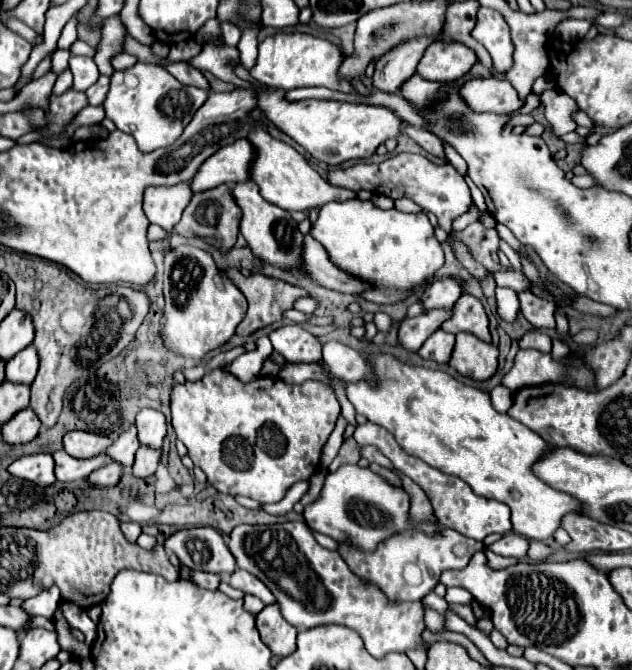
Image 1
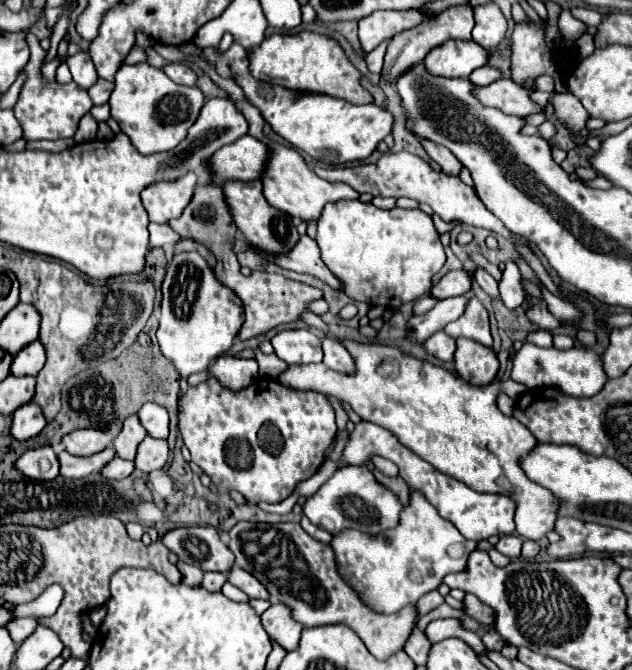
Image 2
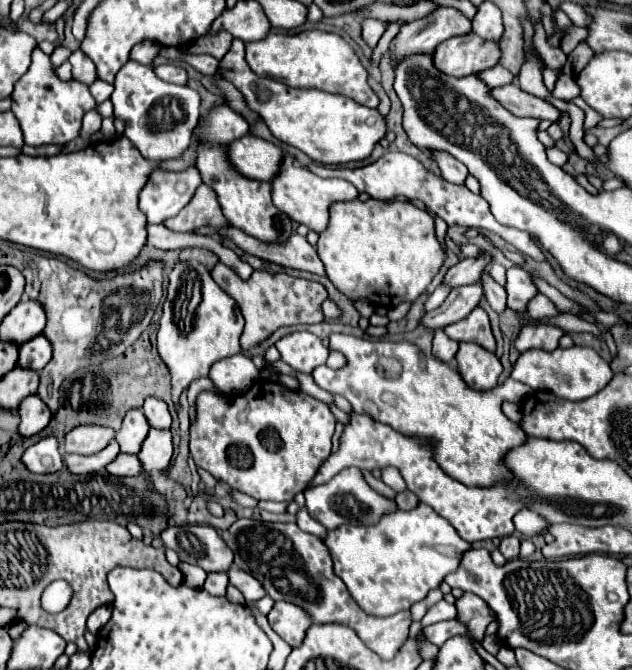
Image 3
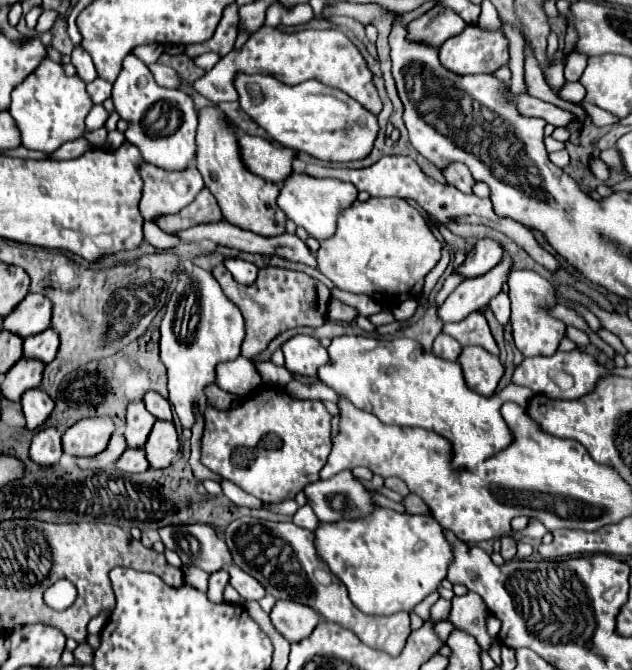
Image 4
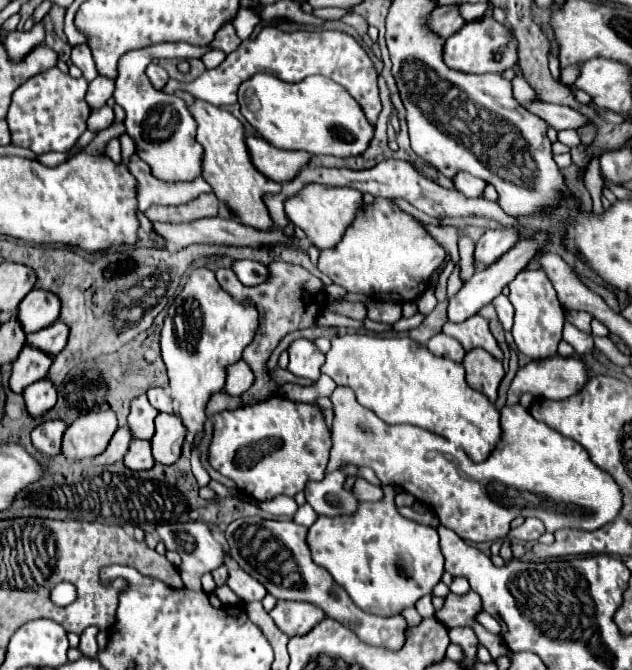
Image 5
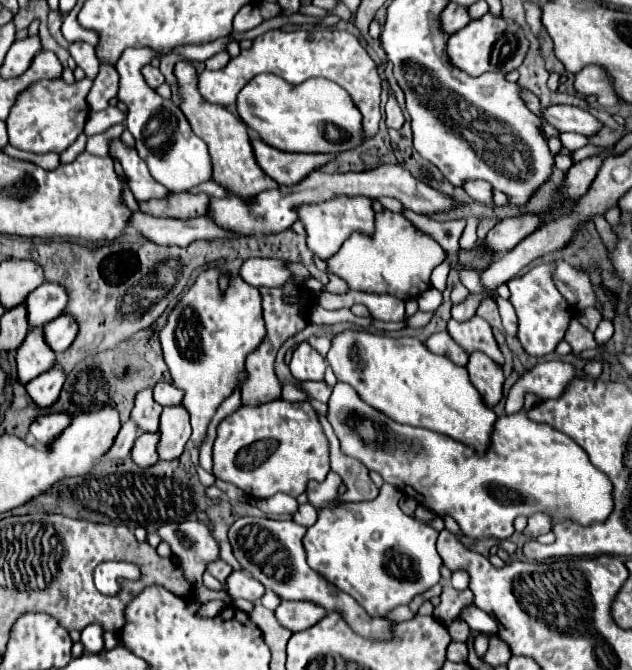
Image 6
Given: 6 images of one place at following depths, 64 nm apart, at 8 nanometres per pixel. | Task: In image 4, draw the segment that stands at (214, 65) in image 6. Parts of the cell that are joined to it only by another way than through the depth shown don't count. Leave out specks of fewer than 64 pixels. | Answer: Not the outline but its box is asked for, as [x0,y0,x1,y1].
[194,52,220,72]

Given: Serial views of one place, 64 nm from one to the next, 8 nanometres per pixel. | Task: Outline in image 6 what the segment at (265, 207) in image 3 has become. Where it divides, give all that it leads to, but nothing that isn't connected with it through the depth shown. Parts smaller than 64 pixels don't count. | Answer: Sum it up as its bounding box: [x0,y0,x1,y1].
[174,60,278,200]

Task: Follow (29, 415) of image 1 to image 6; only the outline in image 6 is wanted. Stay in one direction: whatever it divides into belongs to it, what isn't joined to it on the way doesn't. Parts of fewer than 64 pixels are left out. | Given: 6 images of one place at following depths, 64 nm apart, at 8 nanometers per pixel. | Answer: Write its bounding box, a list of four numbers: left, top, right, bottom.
[26,366,64,408]

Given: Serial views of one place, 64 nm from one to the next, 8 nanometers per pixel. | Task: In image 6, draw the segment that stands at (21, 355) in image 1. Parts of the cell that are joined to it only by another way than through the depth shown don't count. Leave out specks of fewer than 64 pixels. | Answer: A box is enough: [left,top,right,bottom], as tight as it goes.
[44,314,76,354]

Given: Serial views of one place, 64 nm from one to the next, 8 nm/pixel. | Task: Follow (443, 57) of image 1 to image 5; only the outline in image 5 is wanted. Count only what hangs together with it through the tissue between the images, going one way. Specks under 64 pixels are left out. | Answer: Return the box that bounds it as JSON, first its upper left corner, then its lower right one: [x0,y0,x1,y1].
[444,20,518,74]

